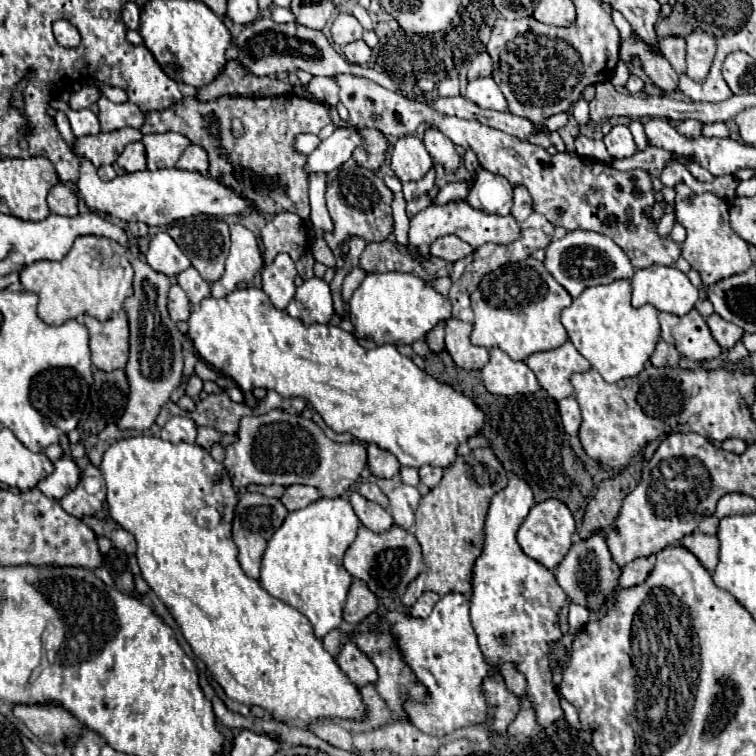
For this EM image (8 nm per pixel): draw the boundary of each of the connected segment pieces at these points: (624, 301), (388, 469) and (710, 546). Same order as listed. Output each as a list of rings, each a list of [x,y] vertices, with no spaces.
[[[620,279],[608,285],[584,289],[582,295],[562,311],[562,325],[568,331],[570,341],[608,383],[638,375],[644,369],[644,363],[650,359],[656,341],[660,339],[658,309],[652,305],[636,309],[630,305],[630,297],[630,279]]]
[[[368,445],[368,467],[374,477],[392,479],[394,475],[398,475],[400,463],[392,453],[388,453],[376,445]]]
[[[700,531],[690,533],[688,537],[684,537],[680,541],[682,547],[686,547],[690,553],[694,553],[698,557],[698,561],[708,569],[714,571],[718,565],[718,537],[716,535],[706,535]]]

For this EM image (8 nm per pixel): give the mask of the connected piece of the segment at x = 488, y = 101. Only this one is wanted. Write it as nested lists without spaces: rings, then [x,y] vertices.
[[[492,77],[468,81],[468,89],[466,89],[466,95],[464,95],[464,97],[470,99],[472,103],[480,105],[482,109],[506,111],[506,107],[508,107],[502,91],[498,89],[498,85],[494,83]]]

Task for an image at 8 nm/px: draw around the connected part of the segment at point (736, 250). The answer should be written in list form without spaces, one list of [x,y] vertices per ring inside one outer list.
[[[684,183],[676,185],[676,221],[686,229],[686,241],[682,243],[682,257],[696,269],[704,285],[714,285],[716,281],[744,273],[752,265],[748,243],[738,237],[728,221],[728,203],[712,193],[694,195]]]

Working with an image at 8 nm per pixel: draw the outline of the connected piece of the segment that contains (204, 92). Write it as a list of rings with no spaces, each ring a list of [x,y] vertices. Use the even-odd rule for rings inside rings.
[[[228,61],[224,71],[208,85],[198,89],[198,101],[212,101],[222,95],[270,97],[270,77],[252,77],[236,61]]]

